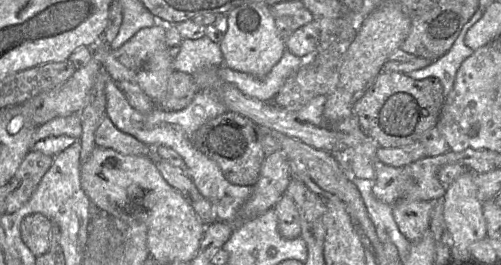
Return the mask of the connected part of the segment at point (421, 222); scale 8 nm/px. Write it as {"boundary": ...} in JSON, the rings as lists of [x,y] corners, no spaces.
{"boundary":[[[399,200],[392,205],[395,222],[410,243],[418,241],[430,229],[432,204]]]}

